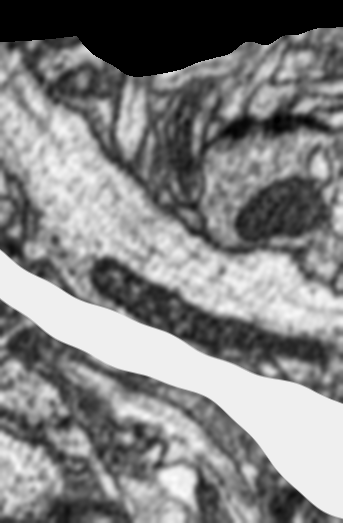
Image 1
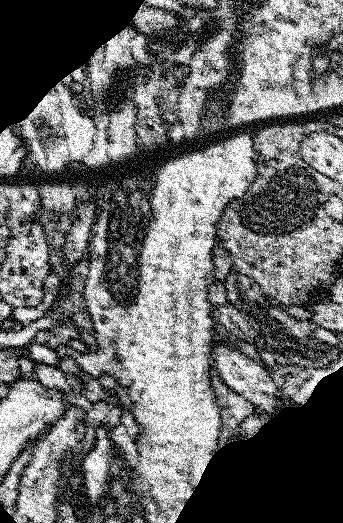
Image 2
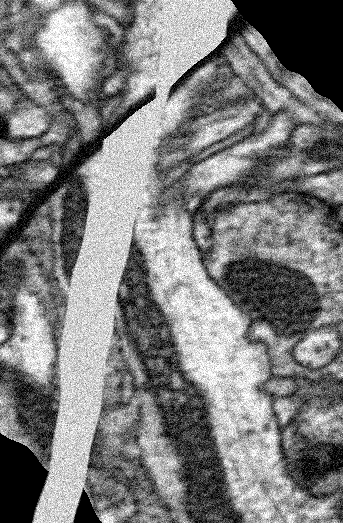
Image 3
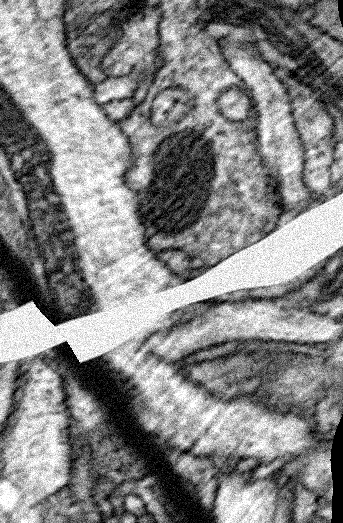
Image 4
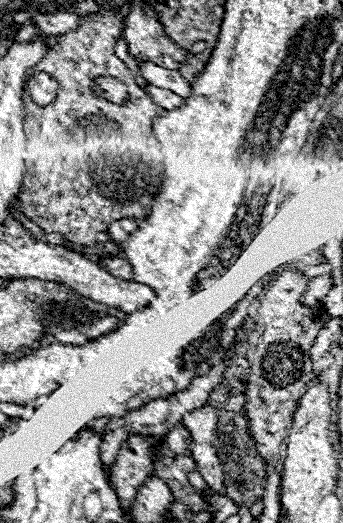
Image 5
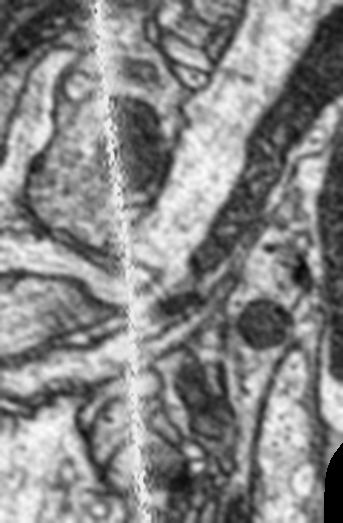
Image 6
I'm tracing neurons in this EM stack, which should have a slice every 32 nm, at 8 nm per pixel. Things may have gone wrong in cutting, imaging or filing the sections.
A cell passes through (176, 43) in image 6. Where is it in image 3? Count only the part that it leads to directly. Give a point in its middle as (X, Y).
(284, 409)

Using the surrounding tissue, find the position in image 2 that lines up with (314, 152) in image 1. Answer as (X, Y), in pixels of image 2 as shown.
(341, 222)

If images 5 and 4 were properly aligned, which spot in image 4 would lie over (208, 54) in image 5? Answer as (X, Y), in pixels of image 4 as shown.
(78, 59)

